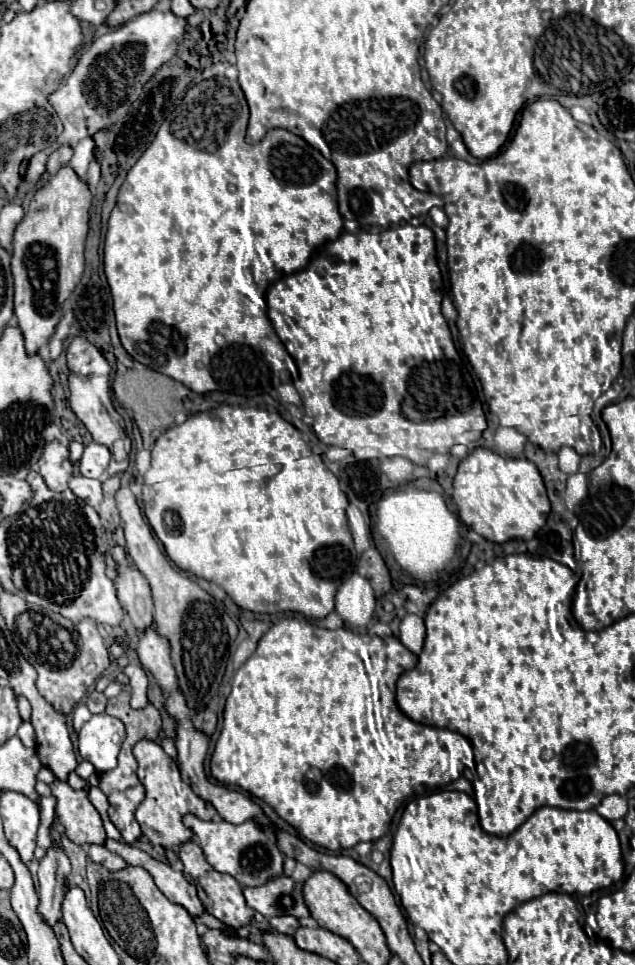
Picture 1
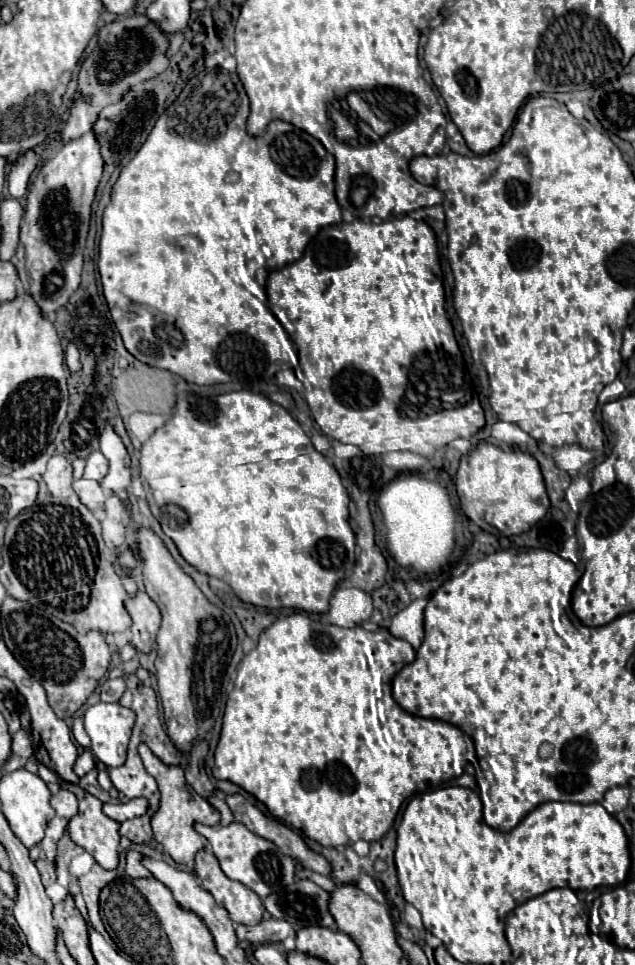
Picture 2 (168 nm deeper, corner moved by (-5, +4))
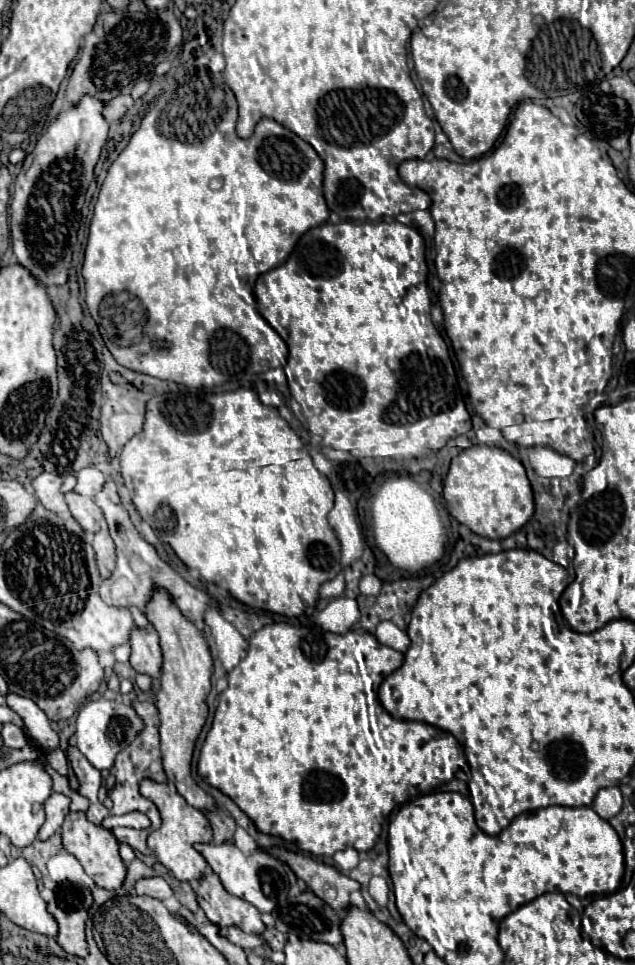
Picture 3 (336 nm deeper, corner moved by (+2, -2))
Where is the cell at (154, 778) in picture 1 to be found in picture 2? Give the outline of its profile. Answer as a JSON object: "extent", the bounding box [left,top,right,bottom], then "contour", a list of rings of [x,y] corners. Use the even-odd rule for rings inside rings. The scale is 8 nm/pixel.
{"extent":[138,744,220,864],"contour":[[[140,744],[138,746],[138,752],[142,756],[142,762],[144,762],[146,772],[158,782],[158,788],[160,788],[160,808],[154,812],[152,822],[150,822],[152,824],[152,830],[154,830],[154,840],[178,864],[192,864],[194,854],[198,850],[174,850],[174,840],[180,842],[180,844],[192,844],[192,842],[184,842],[184,840],[204,840],[204,836],[200,836],[194,830],[194,822],[216,826],[220,822],[220,812],[212,804],[208,804],[206,798],[202,798],[200,794],[192,792],[193,789],[186,784],[185,772],[180,766],[168,766],[168,764],[164,764],[158,756],[152,754],[152,750],[146,744]]]}

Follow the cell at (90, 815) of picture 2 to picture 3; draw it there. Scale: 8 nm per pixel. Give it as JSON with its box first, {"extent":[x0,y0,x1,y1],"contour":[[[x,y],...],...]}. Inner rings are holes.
{"extent":[61,812,127,890],"contour":[[[71,812],[65,816],[61,836],[63,836],[63,848],[81,862],[87,876],[91,876],[99,888],[117,890],[123,886],[125,876],[127,876],[127,868],[119,856],[119,842],[115,840],[115,836],[109,830],[105,830],[103,826],[91,824],[87,820],[85,812]]]}

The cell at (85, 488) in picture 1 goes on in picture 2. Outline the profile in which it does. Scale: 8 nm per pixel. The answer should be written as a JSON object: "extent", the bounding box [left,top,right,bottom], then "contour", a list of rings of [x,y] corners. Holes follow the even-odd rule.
{"extent":[74,478,106,518],"contour":[[[80,478],[80,480],[74,482],[74,490],[76,490],[80,502],[84,506],[88,506],[98,518],[102,518],[102,510],[104,510],[104,502],[106,502],[106,492],[102,490],[100,482],[88,480],[88,478]]]}

